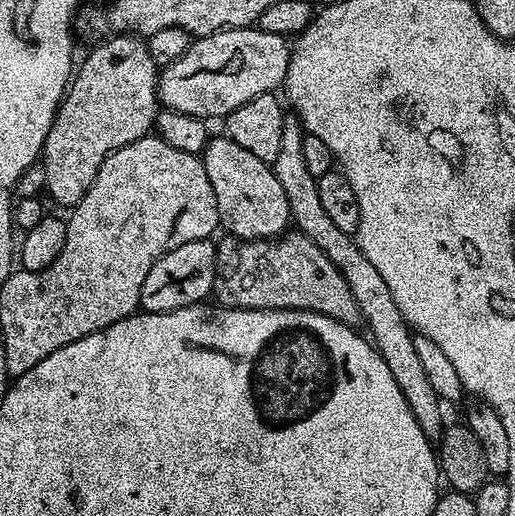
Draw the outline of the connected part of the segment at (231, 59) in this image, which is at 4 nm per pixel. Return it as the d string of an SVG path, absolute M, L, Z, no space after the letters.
M257 25L217 31L195 38L184 57L176 57L172 65L161 68L158 76L158 102L168 111L188 113L207 121L221 120L240 109L240 105L252 101L252 97L277 92L285 84L291 50L292 43L287 36L261 31Z

